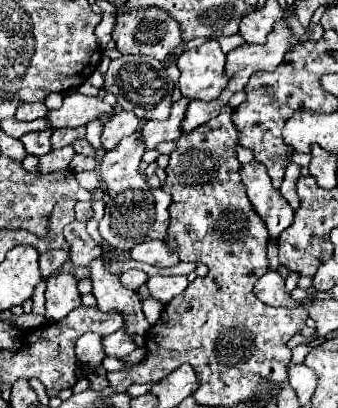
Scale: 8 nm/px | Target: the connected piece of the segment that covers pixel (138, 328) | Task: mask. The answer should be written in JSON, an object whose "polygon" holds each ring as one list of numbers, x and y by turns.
{"polygon":[[95,259,89,263,89,267,97,307,101,311,117,311,125,315,123,329,127,329,129,333,145,335,149,323,141,311,139,295,135,291,125,289,119,281,119,275,111,275,105,271,105,259]]}

